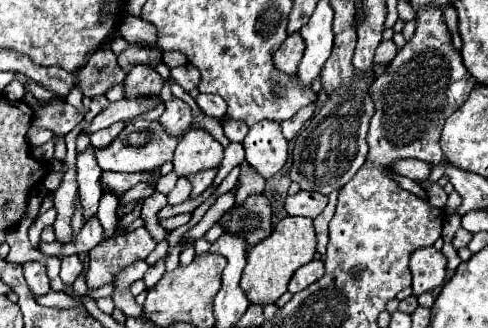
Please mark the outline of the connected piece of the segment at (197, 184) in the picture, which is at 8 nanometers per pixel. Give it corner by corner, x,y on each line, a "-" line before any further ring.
217,168
207,169
207,171
201,171
201,173
195,173
193,177
189,175
187,179
191,181
191,185
193,185
193,191
191,191
191,199
195,199
195,197
199,197
211,183
213,183
213,179
215,179
215,175
217,175

